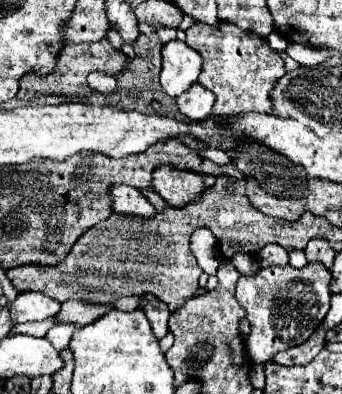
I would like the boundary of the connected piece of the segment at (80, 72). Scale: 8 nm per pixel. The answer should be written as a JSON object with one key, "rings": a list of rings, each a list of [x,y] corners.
{"rings":[[[102,39],[98,43],[82,43],[82,45],[66,45],[62,53],[58,55],[58,65],[54,73],[50,73],[46,79],[40,79],[36,73],[28,73],[20,81],[18,99],[36,99],[36,95],[66,95],[66,97],[80,97],[86,99],[92,95],[92,89],[86,83],[88,73],[92,71],[108,71],[108,75],[118,75],[126,67],[126,55],[122,51],[116,51],[108,39]]]}

